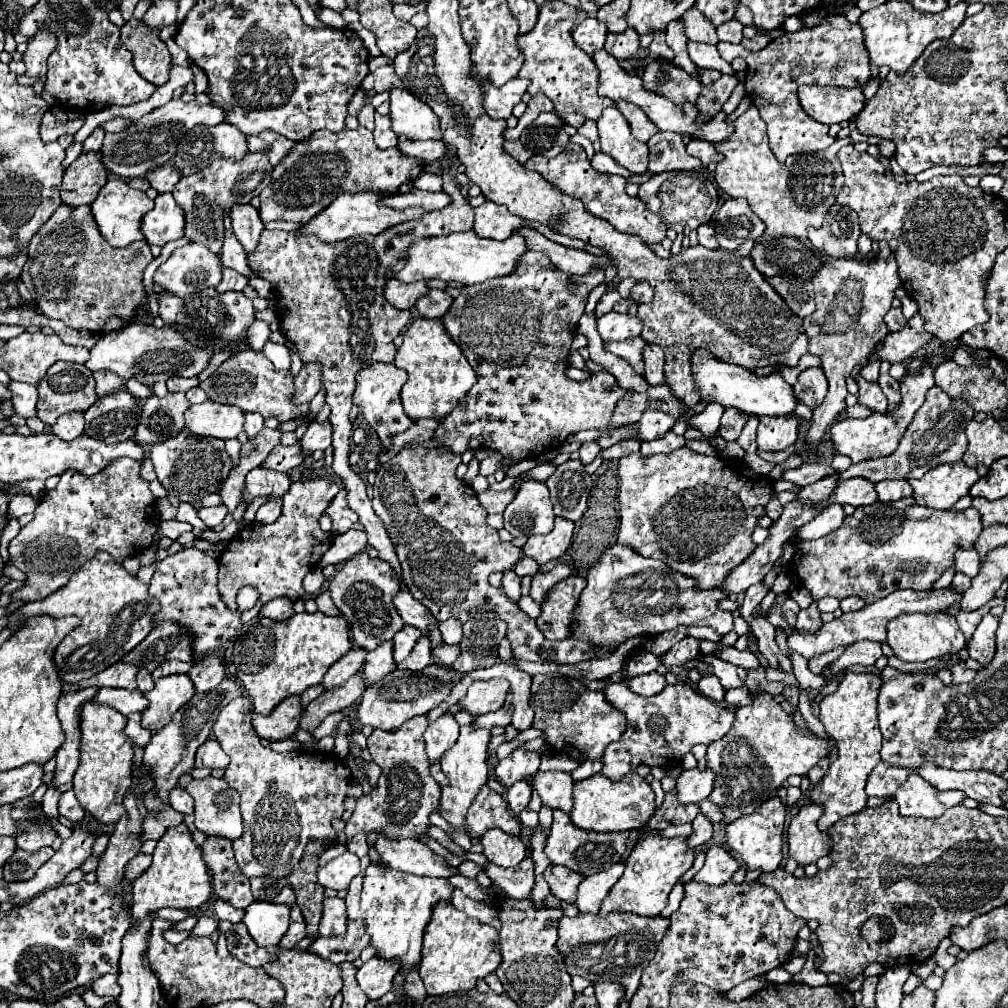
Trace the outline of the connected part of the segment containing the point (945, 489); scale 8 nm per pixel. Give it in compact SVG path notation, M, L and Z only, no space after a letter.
M964 461L944 463L930 469L922 479L908 481L914 489L918 505L934 509L950 509L960 497L968 495L970 487L978 481L976 469L968 469Z

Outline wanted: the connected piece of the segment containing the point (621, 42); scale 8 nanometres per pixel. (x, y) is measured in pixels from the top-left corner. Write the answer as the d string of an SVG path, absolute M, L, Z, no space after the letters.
M628 27L624 33L608 33L604 49L616 59L630 59L638 53L638 33Z

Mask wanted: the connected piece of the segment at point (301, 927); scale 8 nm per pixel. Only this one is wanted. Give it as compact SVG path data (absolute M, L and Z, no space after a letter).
M296 903L292 905L292 913L290 913L290 929L288 933L284 935L284 939L280 941L280 947L284 949L294 949L296 943L300 939L306 937L306 923L304 923L304 917L302 917L302 911L296 907Z

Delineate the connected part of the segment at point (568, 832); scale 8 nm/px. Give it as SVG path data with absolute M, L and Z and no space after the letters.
M554 811L554 823L550 827L550 837L546 841L546 855L550 863L554 865L566 865L572 871L578 871L582 875L594 875L598 871L610 869L626 851L626 839L630 833L596 833L596 831L584 831L576 825L572 825L572 819L568 813Z

